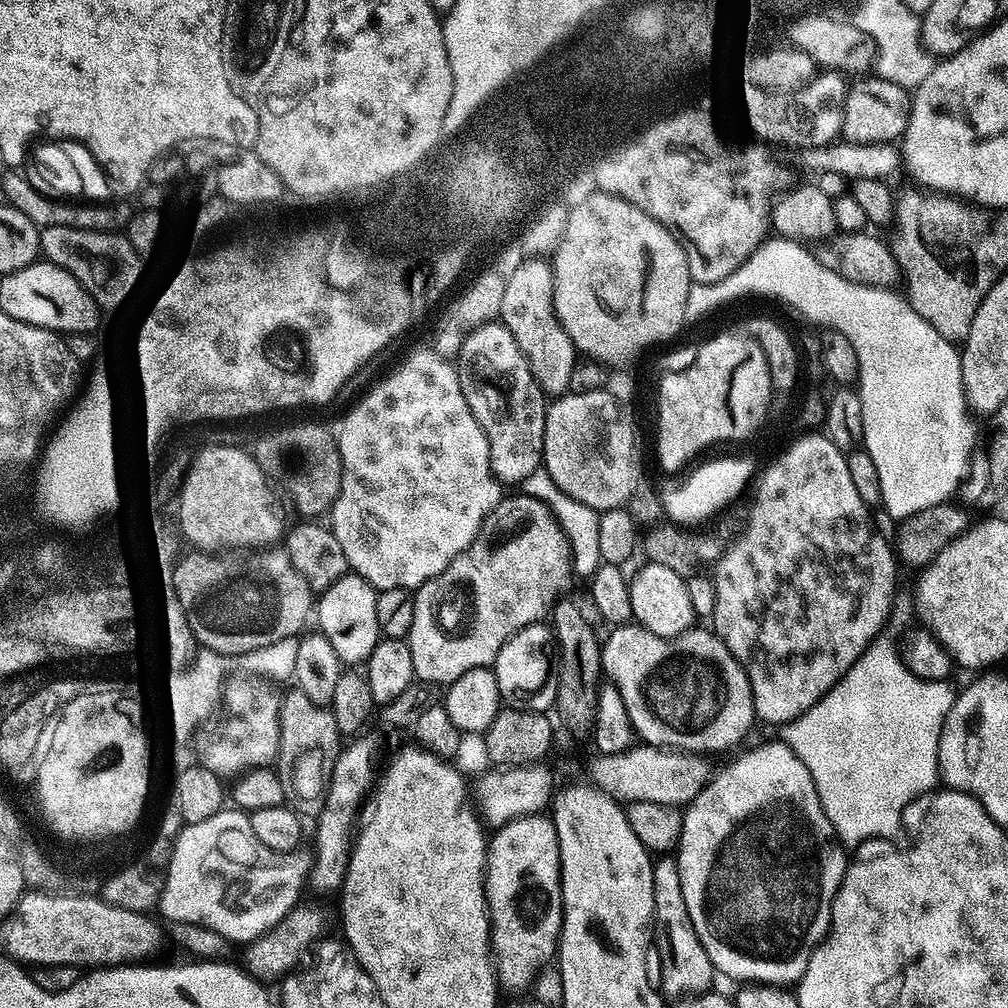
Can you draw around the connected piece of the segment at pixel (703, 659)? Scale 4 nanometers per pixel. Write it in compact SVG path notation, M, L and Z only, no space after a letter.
M629 622L613 627L603 637L600 650L603 675L622 694L632 731L643 743L685 754L728 752L735 744L742 743L752 724L757 723L752 687L742 666L715 632L704 628L693 626L677 636L659 636L638 623Z

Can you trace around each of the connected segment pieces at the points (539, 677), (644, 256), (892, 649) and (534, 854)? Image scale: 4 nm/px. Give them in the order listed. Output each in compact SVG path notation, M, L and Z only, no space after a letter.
M547 623L531 624L511 636L498 650L494 665L501 701L507 707L547 713L556 703L558 649Z
M602 191L589 194L584 202L578 202L577 205L569 208L566 234L562 234L562 242L557 246L550 263L554 278L554 310L566 330L566 334L570 334L577 353L584 355L585 352L585 357L588 358L620 360L639 356L645 350L651 349L648 348L651 344L660 344L663 340L670 339L671 336L672 339L679 337L684 313L684 297L692 296L694 292L694 281L690 274L690 266L686 262L686 250L682 250L682 246L674 238L674 234L670 234L670 230L666 230L666 226L662 226L654 218L650 218L650 214L638 210L638 206Z
M881 634L860 655L858 662L854 662L854 666L850 666L850 670L846 670L844 677L817 704L810 706L810 710L806 710L806 714L802 714L791 724L783 725L779 729L779 739L786 746L790 746L790 750L794 750L794 754L798 754L798 758L802 758L806 770L810 770L810 778L814 778L814 786L818 790L818 798L822 802L822 810L826 810L826 818L830 818L836 831L836 837L840 839L841 844L851 846L851 844L864 844L867 840L894 839L900 832L900 823L904 820L904 807L907 804L911 805L919 796L925 796L927 792L933 791L937 787L940 780L938 742L942 734L942 726L958 695L957 689L955 687L952 689L950 685L948 680L923 680L915 676L906 666L901 645L897 641L895 644L888 634Z
M551 815L519 816L499 825L488 842L488 863L484 873L484 897L488 899L488 919L492 922L492 954L501 985L527 989L537 972L557 955L560 927L564 921L560 885L560 847Z

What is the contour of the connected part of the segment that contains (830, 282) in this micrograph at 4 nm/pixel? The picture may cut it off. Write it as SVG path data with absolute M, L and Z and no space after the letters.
M768 238L759 244L734 274L699 289L699 298L692 298L692 312L711 308L720 300L736 296L750 288L756 292L781 293L793 303L806 310L806 318L814 318L817 326L831 326L835 331L846 334L858 354L858 391L862 402L862 446L874 458L878 470L880 504L898 522L932 506L949 503L952 495L961 491L968 479L970 461L977 451L976 424L972 421L968 397L964 393L963 372L960 369L960 352L953 341L942 338L922 314L914 311L903 295L891 287L876 288L873 284L859 284L842 278L834 270L826 270L798 240Z

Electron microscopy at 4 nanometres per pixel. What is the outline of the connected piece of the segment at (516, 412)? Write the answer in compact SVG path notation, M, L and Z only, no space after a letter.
M503 322L483 324L473 328L463 337L464 345L460 348L460 360L458 368L465 381L473 380L480 393L477 394L474 408L478 413L478 419L484 425L484 433L490 446L492 458L492 472L495 473L501 485L523 485L530 474L534 474L536 468L541 467L544 459L543 432L546 426L545 409L546 393L540 389L539 382L528 369L528 358L522 354L518 342L514 342L514 334Z

